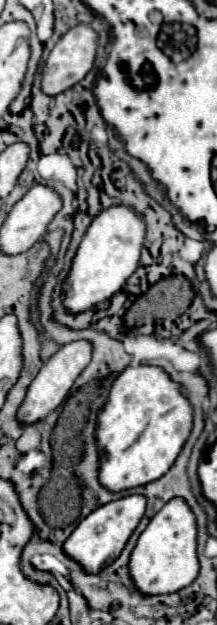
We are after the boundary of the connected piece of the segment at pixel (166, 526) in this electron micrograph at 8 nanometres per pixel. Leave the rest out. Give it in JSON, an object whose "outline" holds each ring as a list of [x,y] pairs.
{"outline":[[[185,498],[169,500],[149,522],[137,540],[129,560],[135,586],[143,594],[169,594],[189,586],[199,576],[197,520]]]}

